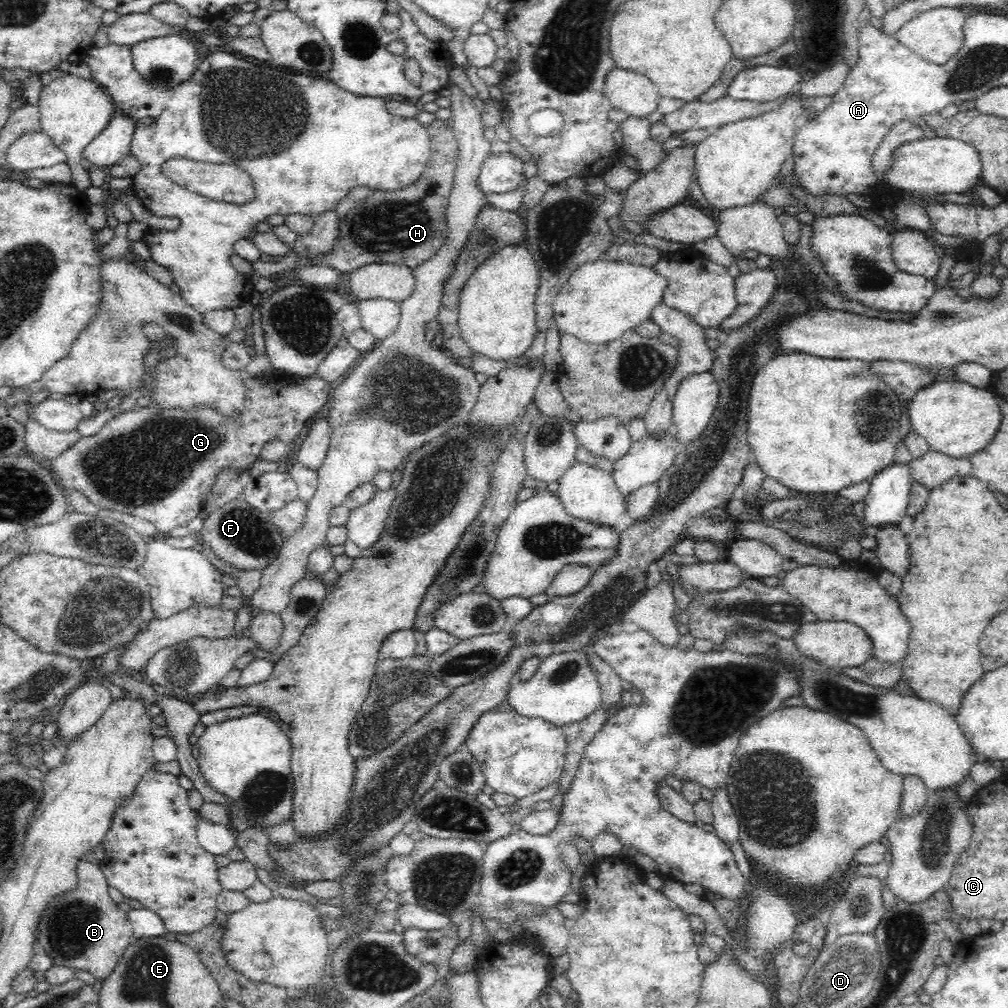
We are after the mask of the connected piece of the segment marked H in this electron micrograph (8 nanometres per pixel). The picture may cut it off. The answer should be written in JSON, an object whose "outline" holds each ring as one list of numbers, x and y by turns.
{"outline":[[446,121,428,125,431,157,416,182,398,190,372,190,372,194,338,224,333,249,323,257,312,257,311,264,328,265,339,273,353,272,372,262,406,264,414,269,432,258,447,237,446,210,455,179,460,147,454,130]]}

